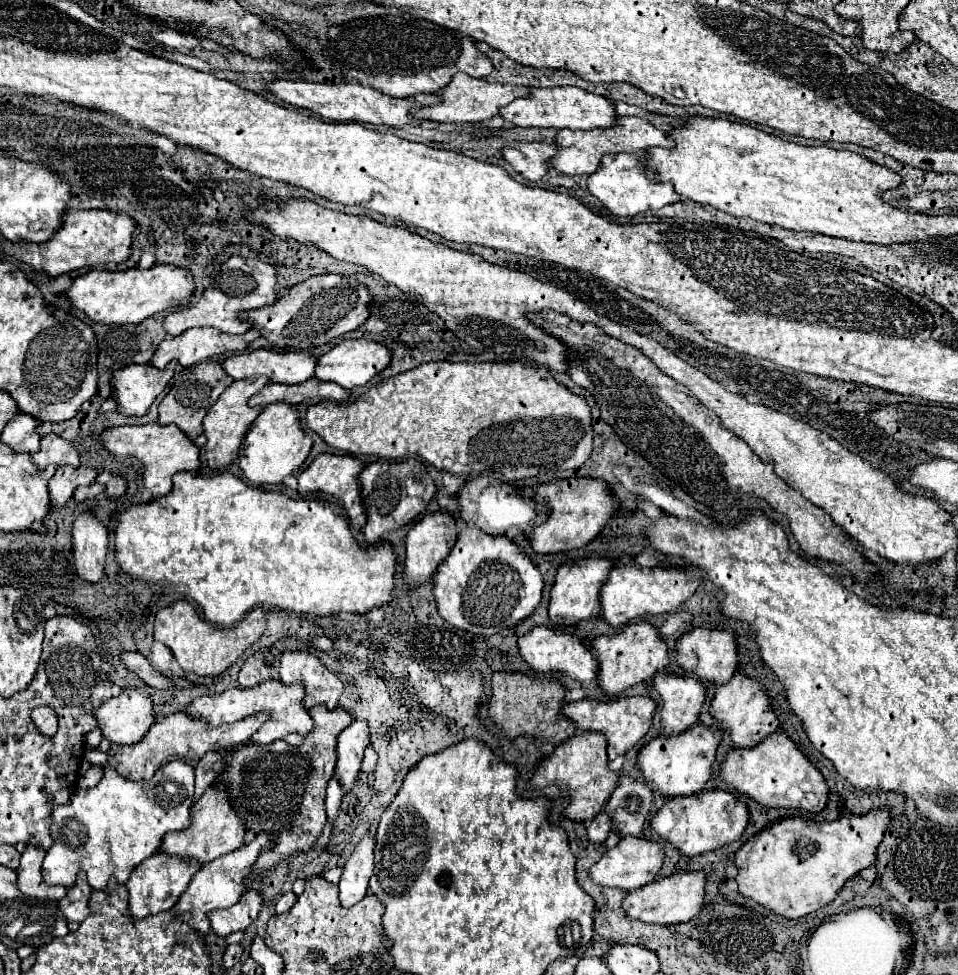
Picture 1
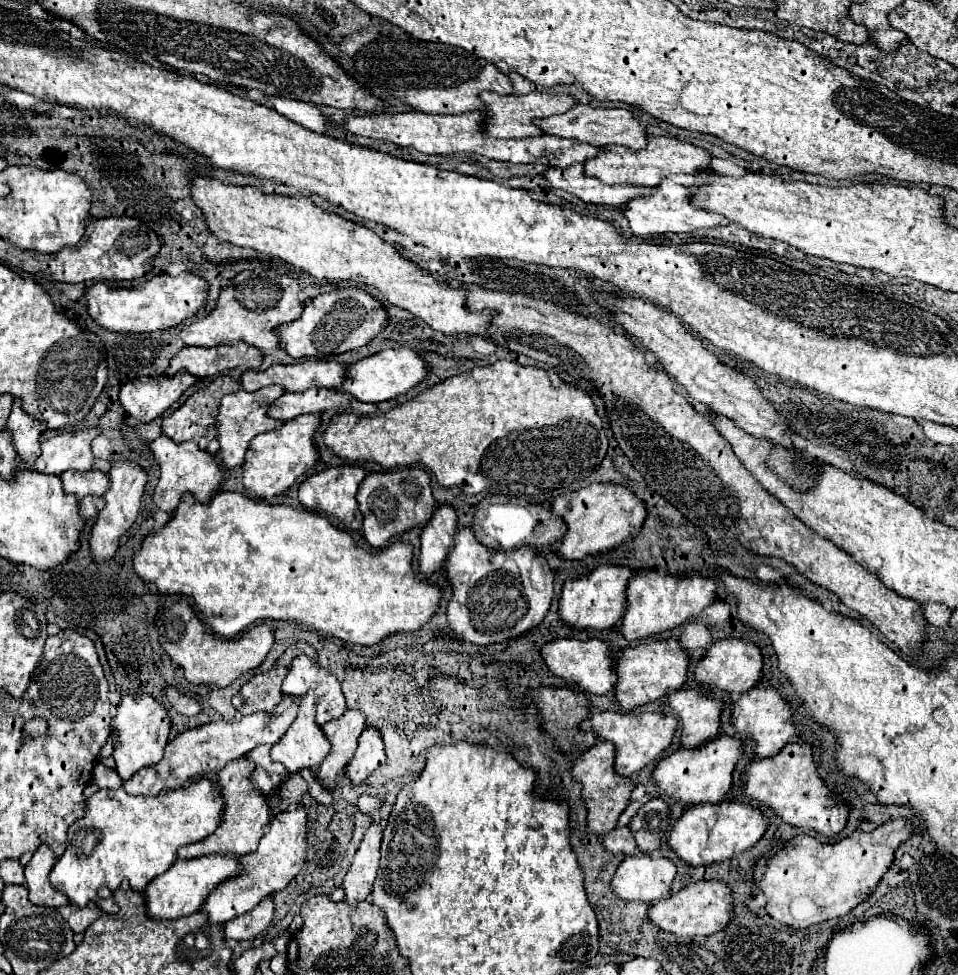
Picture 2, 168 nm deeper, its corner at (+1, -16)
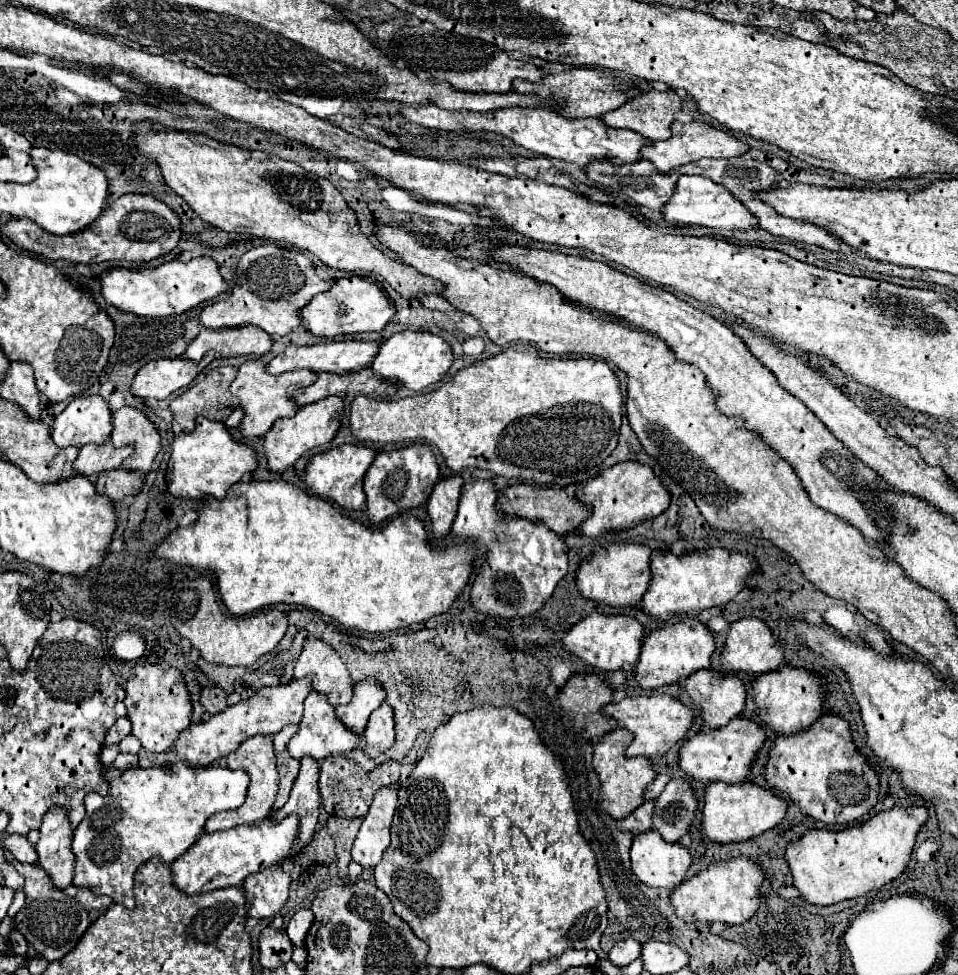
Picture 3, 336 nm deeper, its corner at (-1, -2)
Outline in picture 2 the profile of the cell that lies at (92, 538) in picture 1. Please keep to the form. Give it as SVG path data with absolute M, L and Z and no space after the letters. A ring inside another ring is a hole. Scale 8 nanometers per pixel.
M116 462L110 470L110 488L106 490L106 494L102 496L106 500L106 506L98 512L96 524L90 530L90 538L88 538L88 548L90 548L90 556L94 562L104 562L108 558L114 556L120 538L126 534L126 530L134 524L138 510L140 510L140 498L144 492L144 484L146 484L148 476L146 472L130 462Z

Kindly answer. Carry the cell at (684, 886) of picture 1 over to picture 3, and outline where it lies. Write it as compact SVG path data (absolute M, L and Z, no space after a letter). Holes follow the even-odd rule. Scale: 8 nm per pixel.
M748 856L732 858L726 862L710 864L694 878L682 882L672 894L672 906L678 918L688 922L724 922L724 924L744 924L750 920L760 906L760 886L764 882L764 870L758 862Z

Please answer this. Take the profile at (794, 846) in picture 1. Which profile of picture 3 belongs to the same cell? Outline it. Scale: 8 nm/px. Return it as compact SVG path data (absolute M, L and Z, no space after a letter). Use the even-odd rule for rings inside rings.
M912 806L878 812L862 826L840 832L808 830L798 842L788 844L786 848L794 886L802 892L804 900L816 906L830 906L878 890L876 886L888 884L906 870L916 834L926 820L928 810L924 806Z

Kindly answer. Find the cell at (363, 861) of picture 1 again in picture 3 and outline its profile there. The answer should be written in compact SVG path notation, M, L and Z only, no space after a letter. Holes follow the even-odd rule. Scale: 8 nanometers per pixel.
M398 784L384 786L374 794L370 812L366 814L360 832L352 846L352 860L362 864L366 870L374 868L384 850L390 846L390 826L396 812Z

